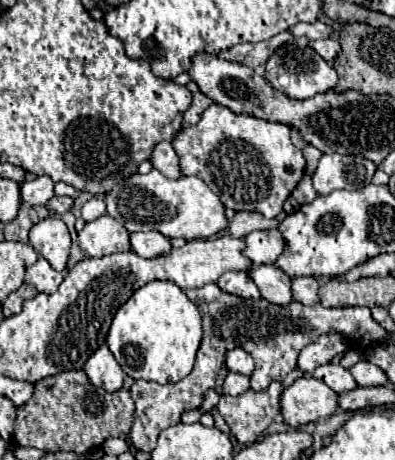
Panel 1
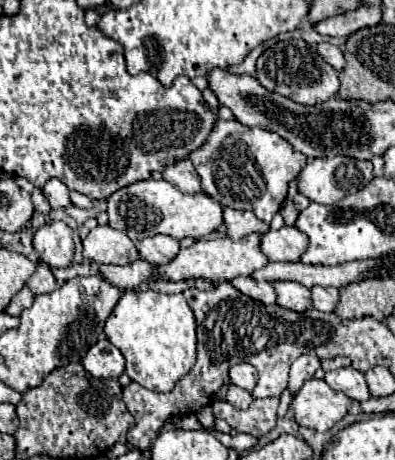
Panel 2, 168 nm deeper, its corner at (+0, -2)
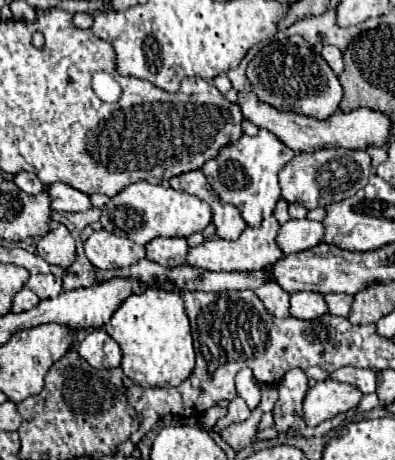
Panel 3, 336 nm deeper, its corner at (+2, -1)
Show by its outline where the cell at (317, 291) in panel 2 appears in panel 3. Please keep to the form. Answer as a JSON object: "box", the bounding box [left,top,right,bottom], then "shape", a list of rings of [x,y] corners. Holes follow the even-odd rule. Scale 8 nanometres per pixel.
{"box":[324,293,352,317],"shape":[[[328,293],[324,295],[328,307],[330,307],[330,313],[332,315],[340,315],[340,317],[348,317],[350,313],[350,307],[352,307],[352,295],[344,295],[344,293]]]}

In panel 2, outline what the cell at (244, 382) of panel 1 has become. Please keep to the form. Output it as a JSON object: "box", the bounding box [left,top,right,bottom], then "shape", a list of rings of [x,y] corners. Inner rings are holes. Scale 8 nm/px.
{"box":[226,384,252,408],"shape":[[[230,384],[226,400],[228,400],[232,406],[236,406],[236,408],[248,408],[250,402],[252,402],[252,394],[246,392],[246,390],[242,390],[242,388],[238,388],[238,386],[234,386],[234,384]]]}

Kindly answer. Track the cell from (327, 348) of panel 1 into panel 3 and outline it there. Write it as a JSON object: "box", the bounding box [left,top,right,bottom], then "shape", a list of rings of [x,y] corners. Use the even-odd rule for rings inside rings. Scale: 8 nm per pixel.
{"box":[258,369,308,439],"shape":[[[290,369],[278,383],[280,397],[272,409],[274,425],[258,433],[258,439],[274,439],[276,435],[288,431],[302,417],[302,401],[308,391],[308,377],[300,369]]]}

